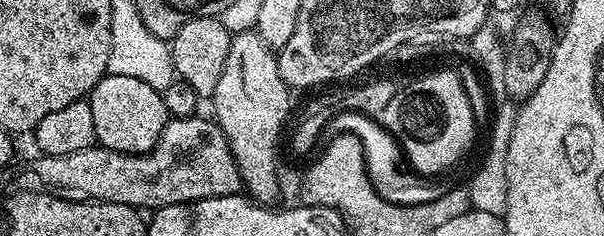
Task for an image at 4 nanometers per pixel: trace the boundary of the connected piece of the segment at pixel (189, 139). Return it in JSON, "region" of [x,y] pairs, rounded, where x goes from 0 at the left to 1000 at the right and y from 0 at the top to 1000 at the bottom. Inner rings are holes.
{"region":[[[334,483],[291,492],[278,504],[267,551],[267,585],[243,644],[219,653],[180,636],[169,619],[152,619],[141,636],[121,636],[106,661],[60,657],[60,678],[46,712],[31,729],[30,792],[41,814],[81,814],[103,847],[119,847],[129,864],[169,856],[174,864],[210,864],[225,890],[255,890],[288,864],[318,864],[321,847],[344,847],[361,831],[386,831],[402,797],[402,758],[376,572],[354,504],[341,508]]]}

